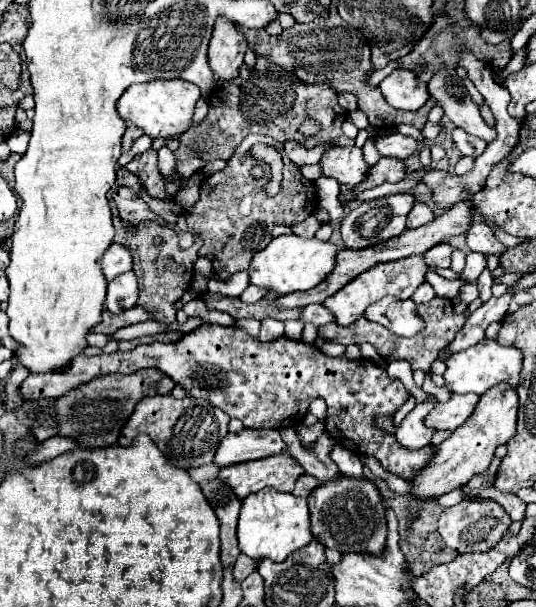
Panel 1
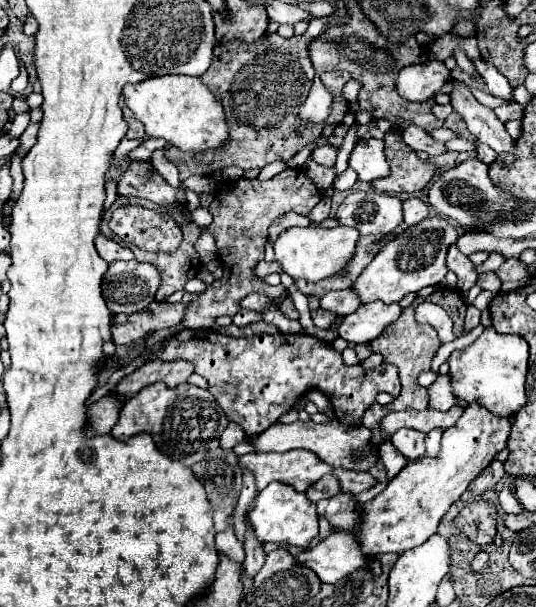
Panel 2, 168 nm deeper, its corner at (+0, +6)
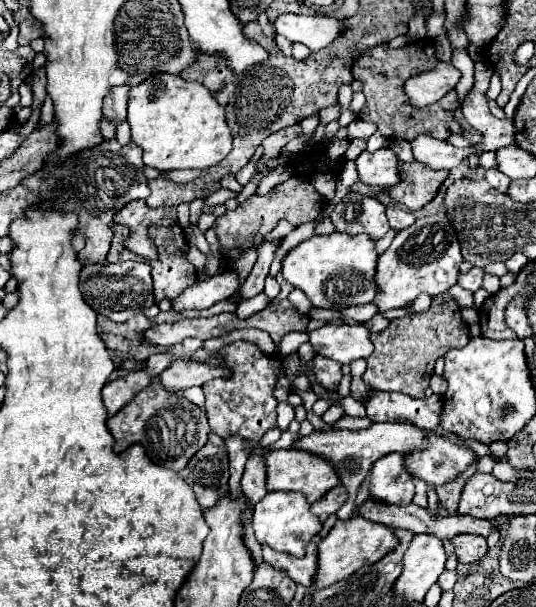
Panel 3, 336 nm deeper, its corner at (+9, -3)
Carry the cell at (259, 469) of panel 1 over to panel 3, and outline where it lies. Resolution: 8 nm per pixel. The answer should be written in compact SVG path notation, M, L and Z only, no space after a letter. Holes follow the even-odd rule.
M296 448L272 450L266 456L266 472L268 472L268 478L266 478L268 490L296 490L296 492L306 494L310 504L320 500L322 494L326 494L328 490L332 490L340 484L340 478L336 474L334 466L326 458L308 454L306 450L296 450Z

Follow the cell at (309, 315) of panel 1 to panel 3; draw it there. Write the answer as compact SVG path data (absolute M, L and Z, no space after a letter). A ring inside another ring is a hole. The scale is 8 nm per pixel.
M366 304L366 306L352 306L350 310L344 310L342 314L344 314L346 318L356 320L356 322L368 322L376 312L378 312L378 306Z

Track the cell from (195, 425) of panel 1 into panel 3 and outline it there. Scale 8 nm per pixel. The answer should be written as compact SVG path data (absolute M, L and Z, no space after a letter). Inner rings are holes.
M150 384L148 388L140 390L130 400L130 404L108 418L108 430L116 440L114 452L122 452L132 444L142 444L146 448L146 454L156 464L178 472L182 470L182 466L186 466L192 454L196 454L198 448L208 442L210 426L206 414L198 406L166 392L162 386Z

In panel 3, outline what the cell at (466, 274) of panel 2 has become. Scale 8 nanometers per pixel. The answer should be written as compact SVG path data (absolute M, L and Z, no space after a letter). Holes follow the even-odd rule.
M472 268L468 274L460 274L460 280L458 284L466 290L480 290L482 288L482 278L484 278L484 270L482 268Z

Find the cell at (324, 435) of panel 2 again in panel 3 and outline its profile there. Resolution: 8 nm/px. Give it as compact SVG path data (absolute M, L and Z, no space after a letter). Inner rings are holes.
M384 422L384 424L372 424L366 430L354 430L354 432L352 430L338 430L338 428L312 432L310 436L304 436L300 442L296 442L294 448L308 450L312 454L324 456L326 460L330 460L336 466L342 484L350 490L350 498L348 498L346 506L342 506L336 512L336 516L338 516L338 520L350 520L354 516L354 510L356 510L354 498L356 498L358 486L366 478L366 474L372 470L372 464L378 458L386 456L386 454L392 454L392 452L402 452L404 454L404 452L418 450L418 448L424 448L424 446L426 446L424 432L420 428L416 428L414 424L408 424L408 422Z

